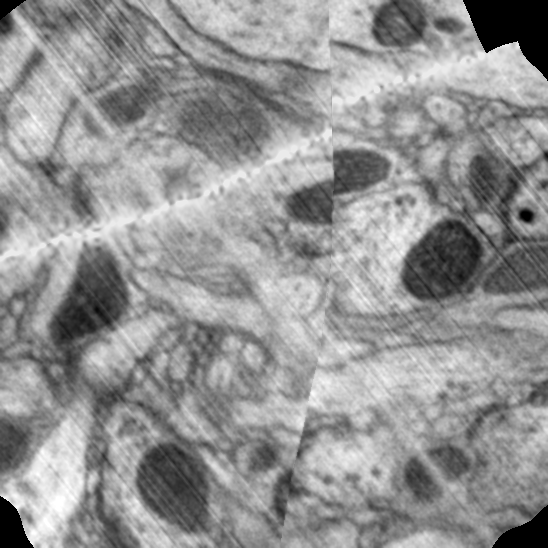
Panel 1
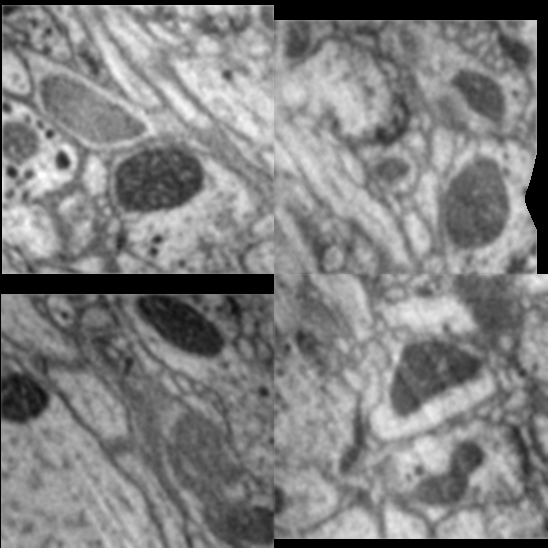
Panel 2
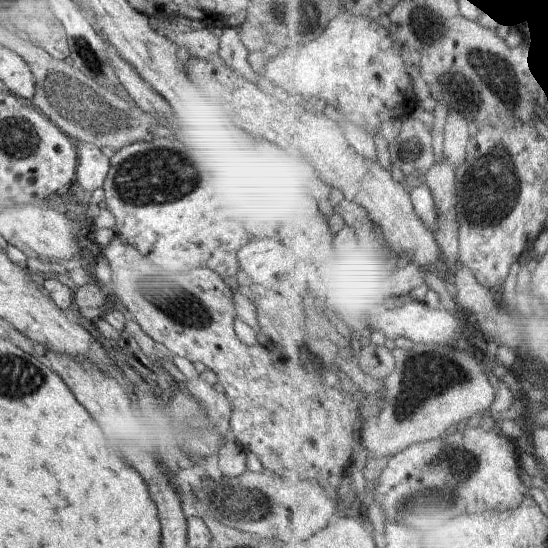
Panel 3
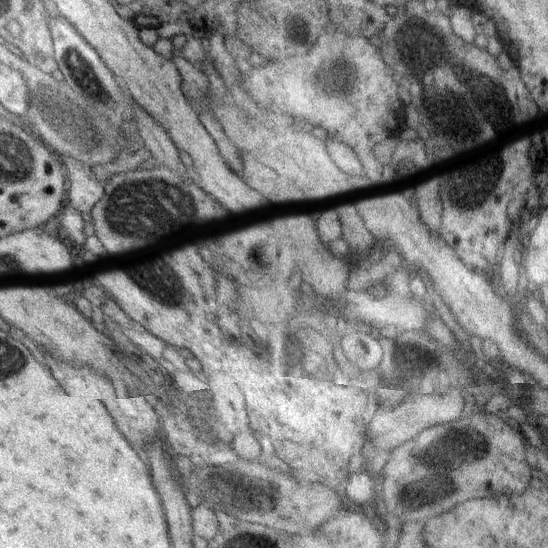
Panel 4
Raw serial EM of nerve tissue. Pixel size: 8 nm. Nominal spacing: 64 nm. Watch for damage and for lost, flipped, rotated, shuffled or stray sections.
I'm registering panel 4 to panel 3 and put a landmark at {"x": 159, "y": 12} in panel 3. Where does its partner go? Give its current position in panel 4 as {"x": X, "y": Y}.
{"x": 147, "y": 21}

